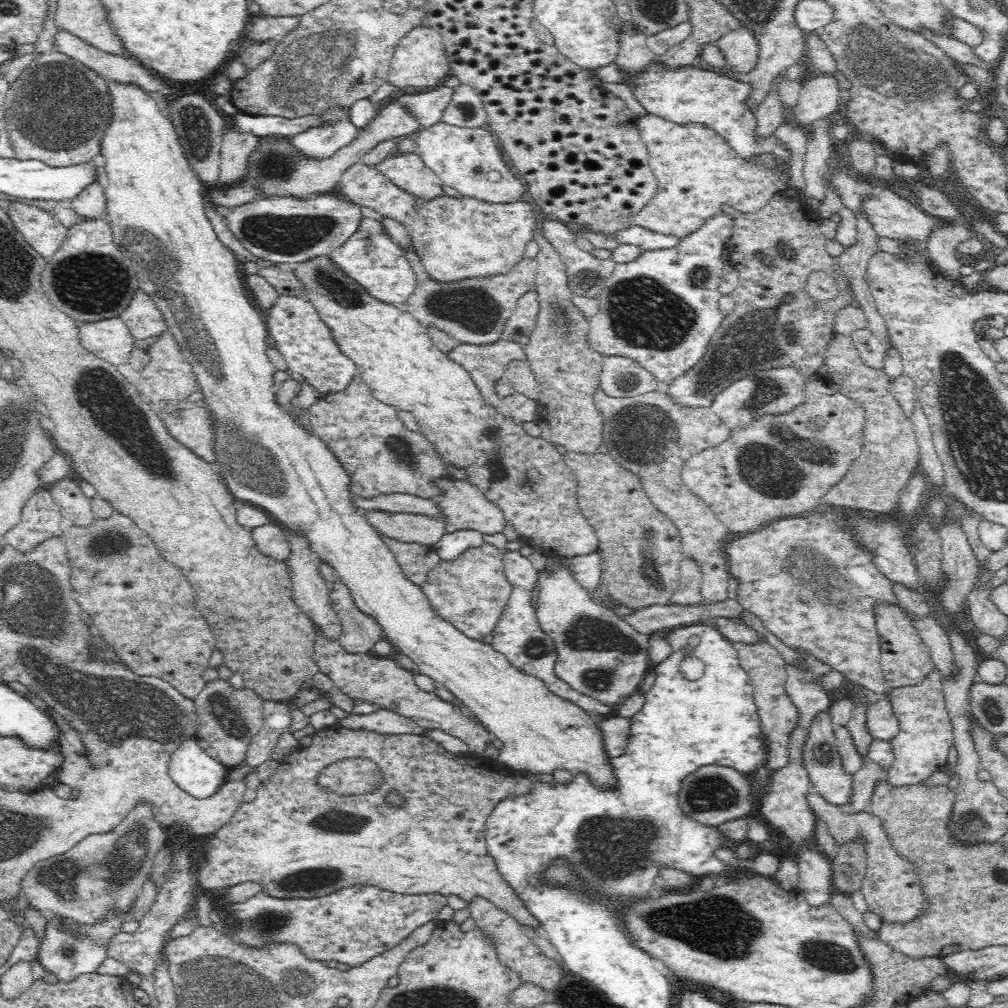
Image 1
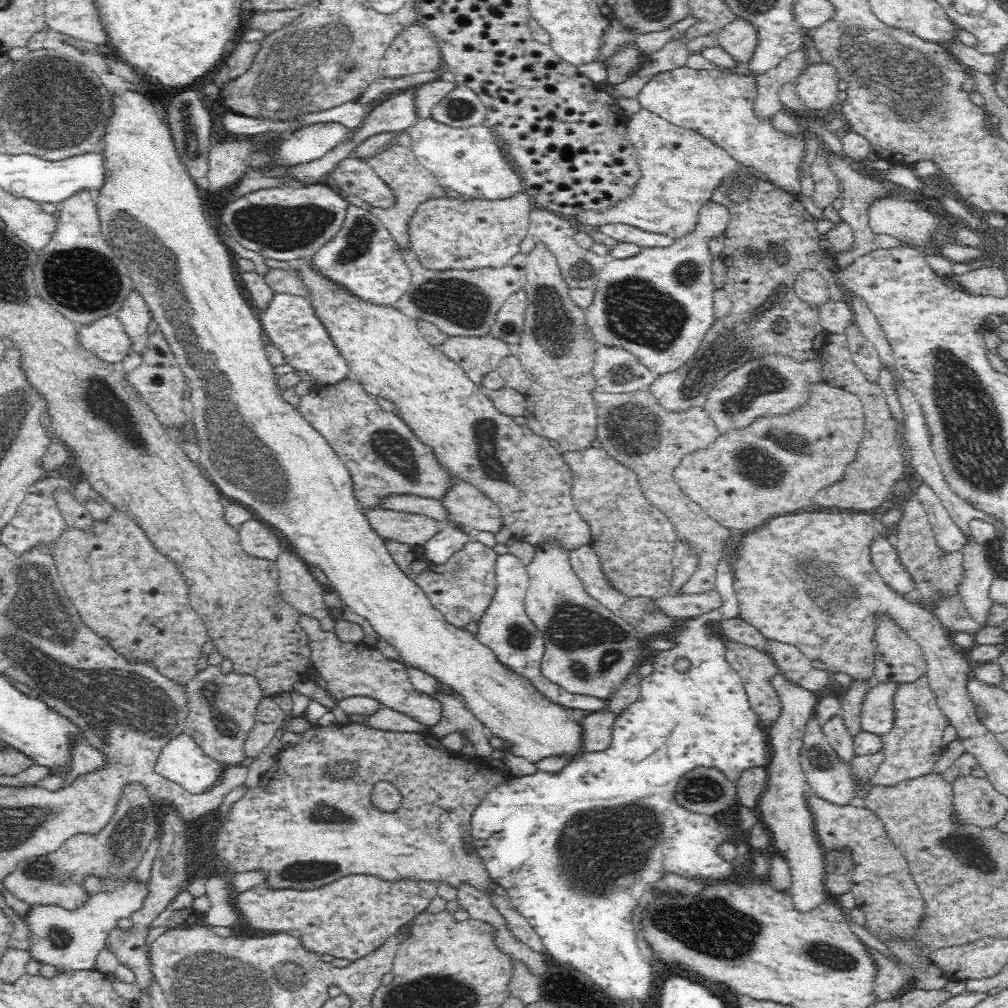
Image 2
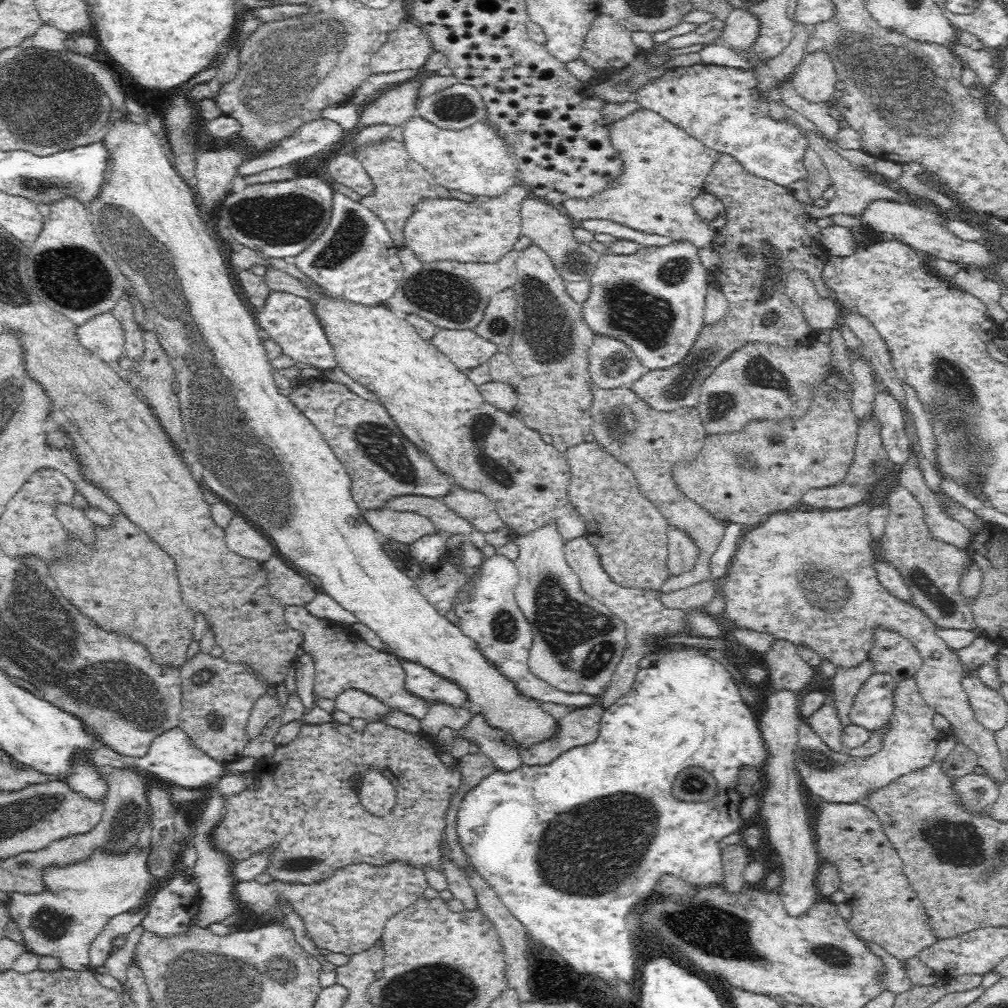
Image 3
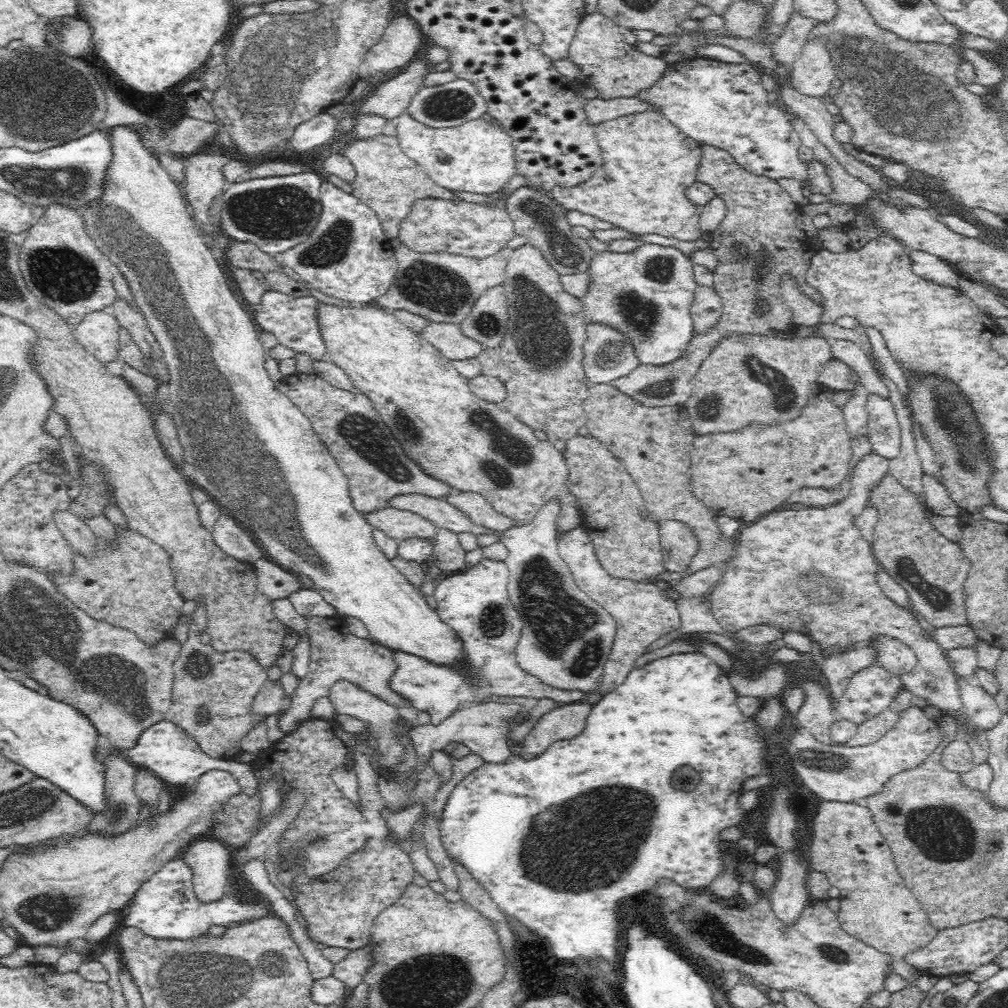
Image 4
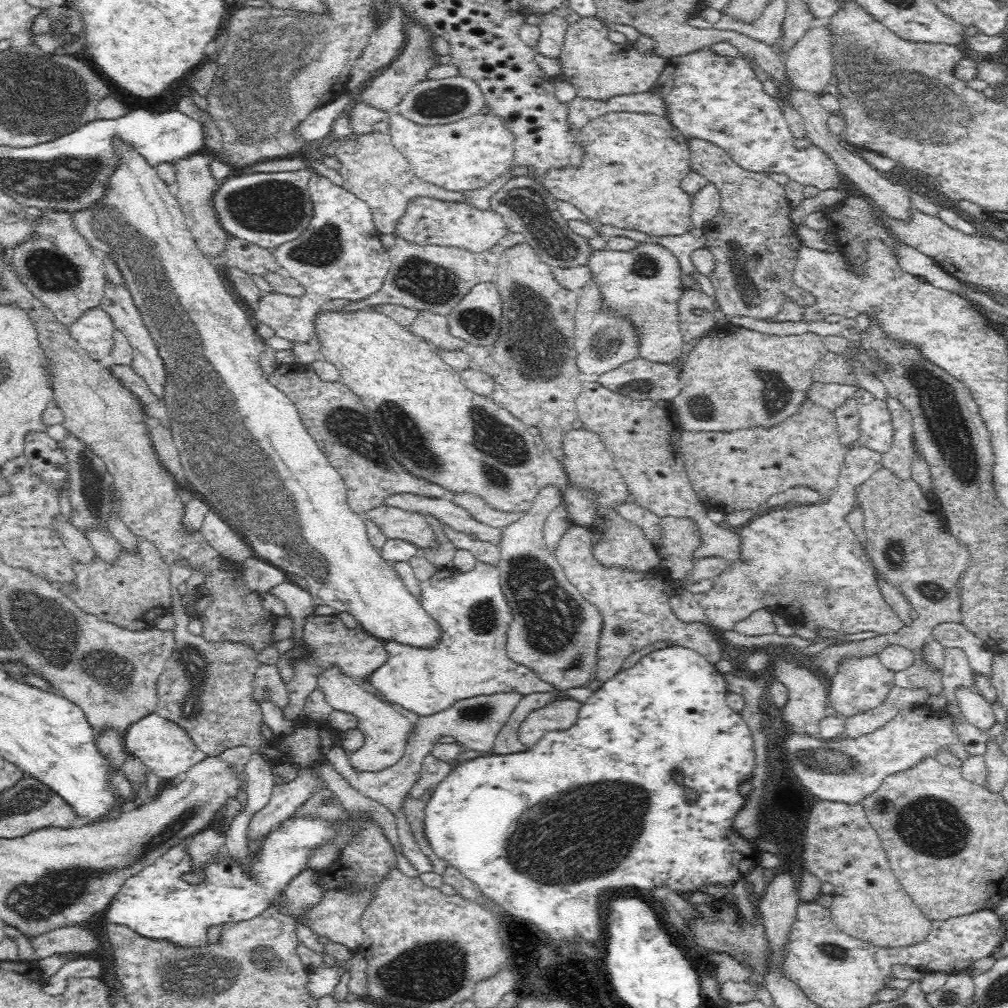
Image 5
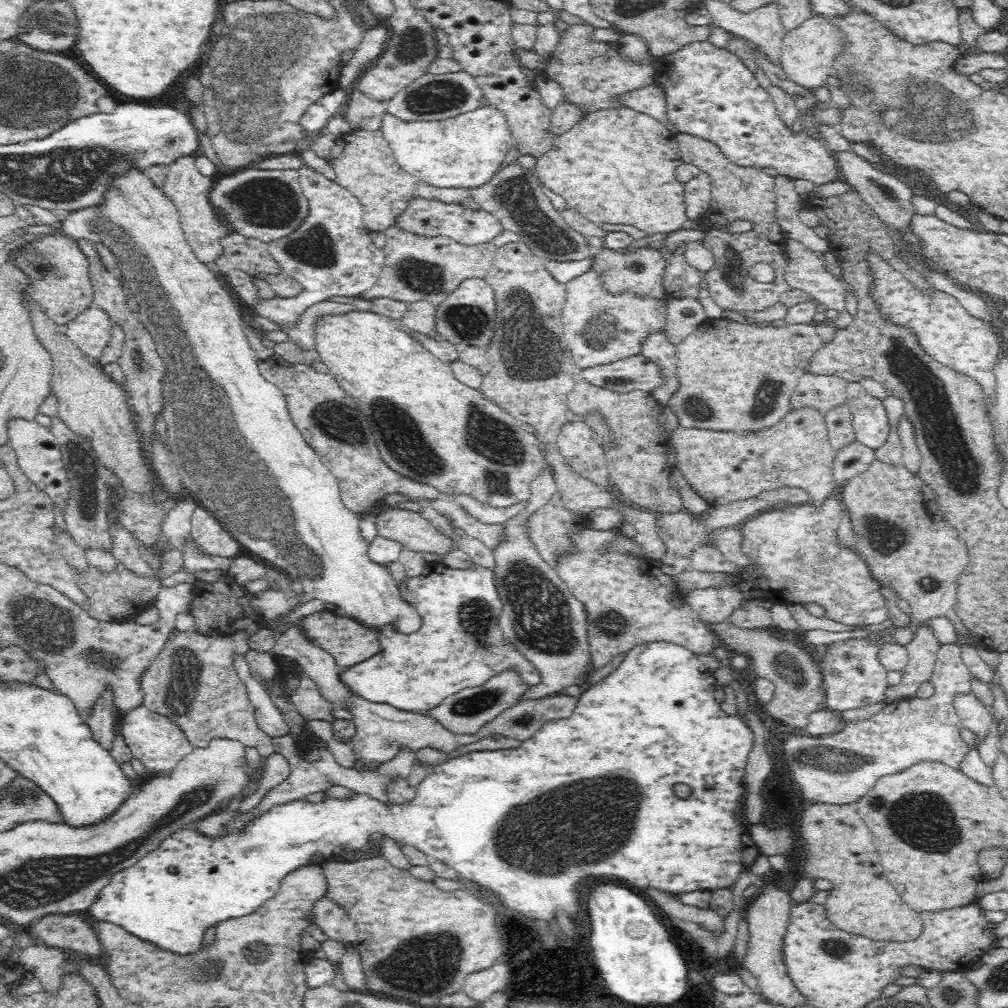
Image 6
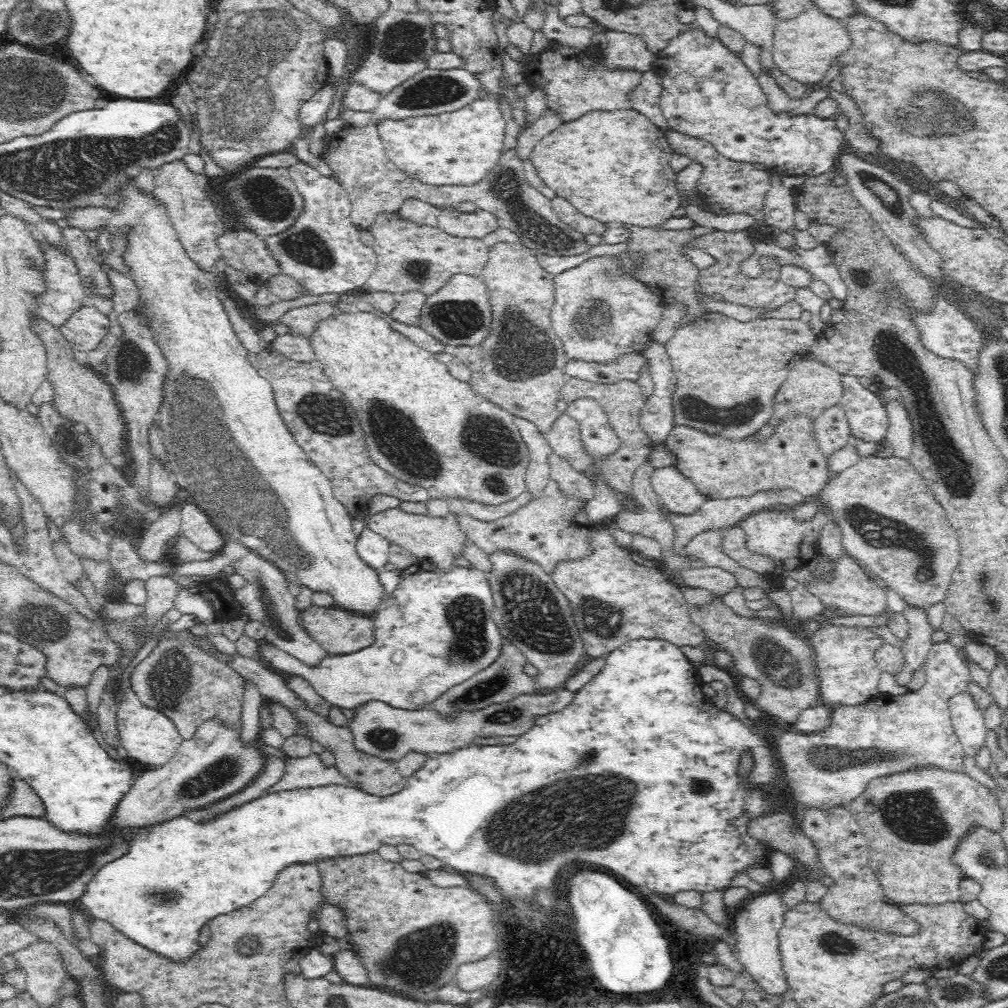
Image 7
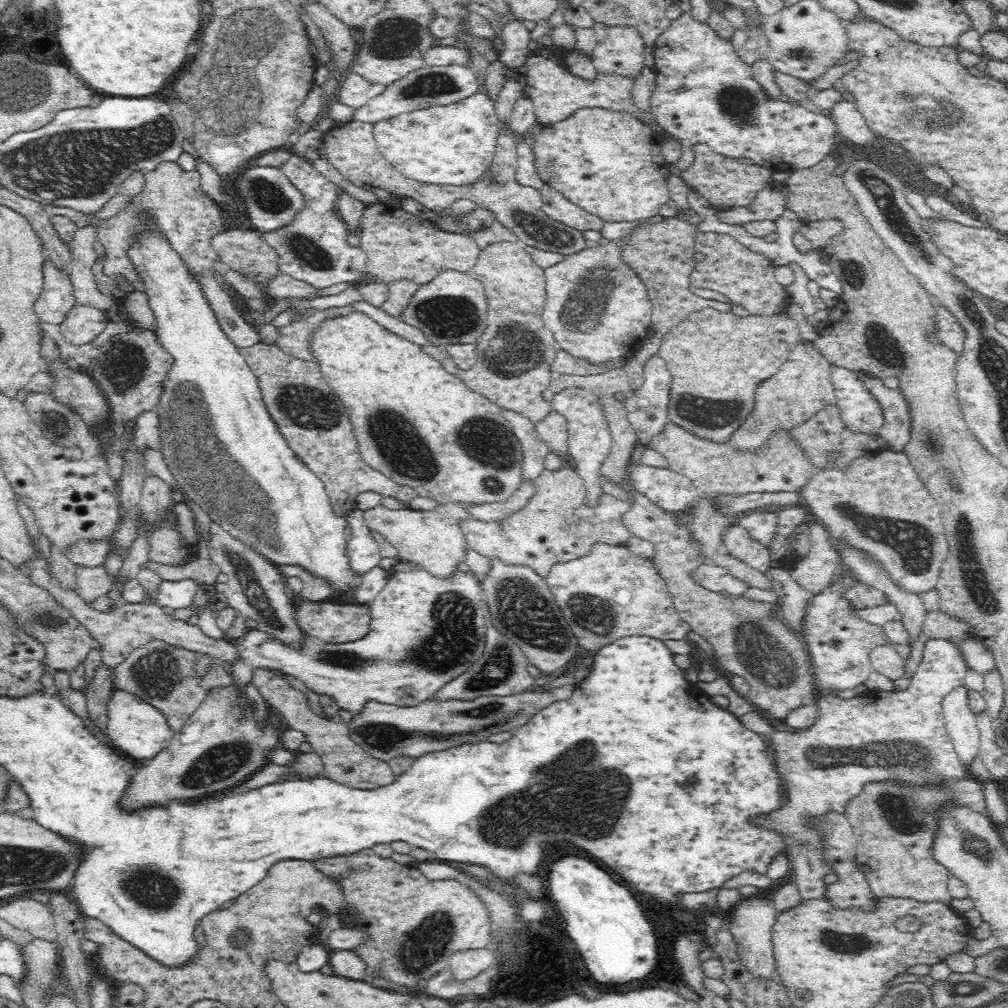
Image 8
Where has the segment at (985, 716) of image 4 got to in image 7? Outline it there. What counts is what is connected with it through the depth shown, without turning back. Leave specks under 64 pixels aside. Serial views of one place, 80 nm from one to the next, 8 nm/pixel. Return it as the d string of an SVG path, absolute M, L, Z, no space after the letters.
M966 690L955 694L951 699L949 722L952 722L954 736L958 739L962 754L977 758L979 751L985 746L988 730L984 727L986 711L976 708L972 695Z

